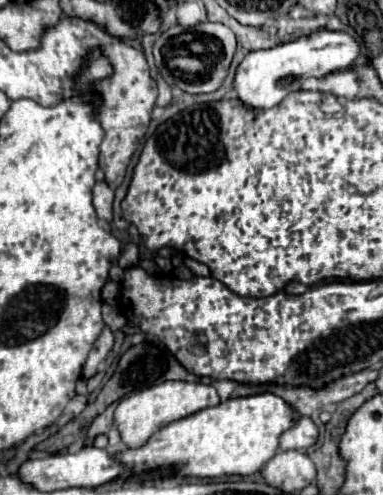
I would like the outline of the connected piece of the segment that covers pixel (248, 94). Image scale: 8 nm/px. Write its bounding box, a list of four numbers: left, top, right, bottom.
[235,29,361,107]

